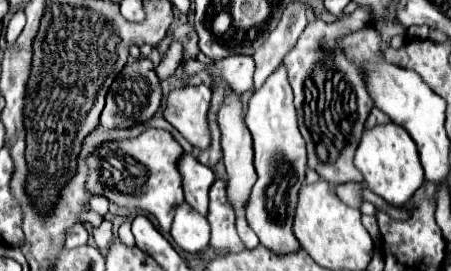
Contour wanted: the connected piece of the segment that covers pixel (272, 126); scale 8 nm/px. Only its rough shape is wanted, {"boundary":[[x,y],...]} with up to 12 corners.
{"boundary":[[285,66],[255,90],[245,124],[259,180],[247,222],[291,254],[307,154]]}

